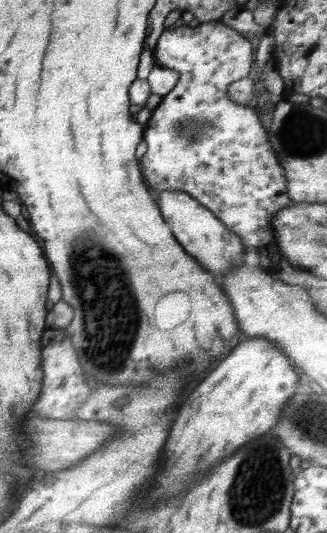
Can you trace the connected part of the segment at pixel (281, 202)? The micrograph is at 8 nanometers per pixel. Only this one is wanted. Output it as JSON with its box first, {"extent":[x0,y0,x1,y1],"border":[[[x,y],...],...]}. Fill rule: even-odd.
{"extent":[139,19,291,250],"border":[[[217,19],[206,23],[200,23],[196,27],[189,27],[187,24],[175,29],[163,29],[158,35],[154,36],[150,46],[155,55],[157,64],[177,70],[177,72],[179,72],[179,80],[169,94],[162,96],[161,102],[155,107],[149,120],[144,124],[143,141],[147,144],[147,150],[143,158],[139,159],[143,167],[144,181],[148,186],[151,186],[151,189],[155,188],[155,190],[159,190],[159,192],[163,192],[163,190],[167,192],[172,192],[173,190],[187,192],[187,194],[195,198],[203,207],[206,207],[215,217],[223,221],[229,230],[235,232],[234,234],[239,236],[245,250],[251,246],[255,248],[268,246],[274,238],[271,220],[273,220],[273,217],[275,217],[277,212],[280,212],[281,209],[289,207],[289,202],[291,202],[287,195],[285,169],[279,165],[277,152],[273,149],[271,143],[269,143],[269,136],[267,136],[265,126],[261,125],[258,110],[253,106],[246,107],[232,101],[227,92],[229,84],[243,77],[247,77],[249,74],[251,64],[253,64],[253,48],[251,47],[253,44],[251,44],[251,42],[249,42],[249,40],[239,31],[227,26],[222,20]]]}

